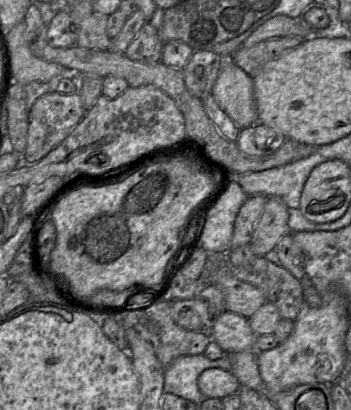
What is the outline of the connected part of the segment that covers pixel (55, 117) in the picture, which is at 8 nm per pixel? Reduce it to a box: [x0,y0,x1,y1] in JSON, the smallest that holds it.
[22,91,85,164]

